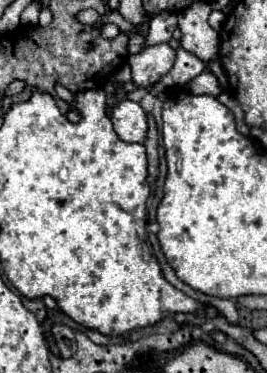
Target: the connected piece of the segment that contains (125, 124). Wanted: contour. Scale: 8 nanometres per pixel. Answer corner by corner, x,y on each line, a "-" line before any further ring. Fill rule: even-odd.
120,101
110,113
114,131
126,143
144,143
146,139
146,111
134,101

